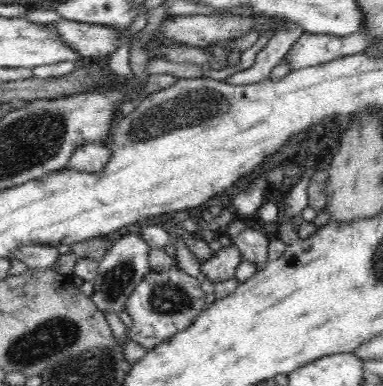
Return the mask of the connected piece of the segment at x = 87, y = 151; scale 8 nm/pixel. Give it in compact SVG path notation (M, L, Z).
M109 141L82 142L71 156L69 167L84 173L100 173L109 163Z

